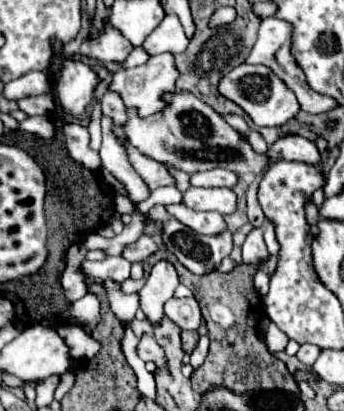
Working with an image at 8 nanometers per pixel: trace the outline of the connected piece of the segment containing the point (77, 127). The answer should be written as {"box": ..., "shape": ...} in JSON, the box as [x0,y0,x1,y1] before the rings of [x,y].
{"box":[65,124,101,170],"shape":[[[67,124],[65,126],[65,138],[67,138],[67,152],[69,156],[79,162],[81,166],[89,170],[97,170],[101,166],[99,154],[89,148],[89,138],[87,130],[81,124]]]}

